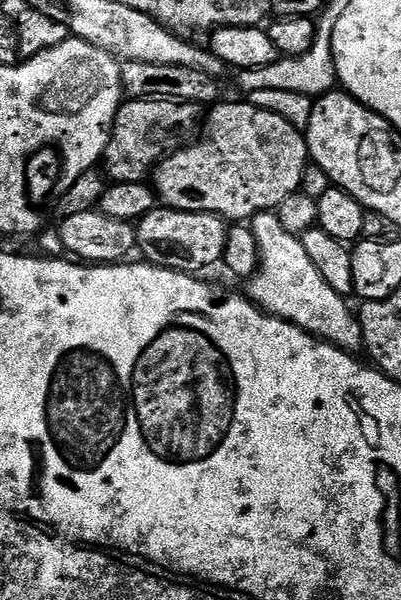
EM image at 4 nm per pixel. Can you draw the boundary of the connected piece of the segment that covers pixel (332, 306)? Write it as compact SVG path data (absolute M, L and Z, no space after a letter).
M278 212L259 213L249 222L259 248L259 272L246 282L246 296L264 313L280 317L299 329L313 334L321 341L358 354L364 348L363 332L356 310L347 306L348 298L333 291L325 279L321 279L317 267L305 252L302 240L293 236L281 223Z

